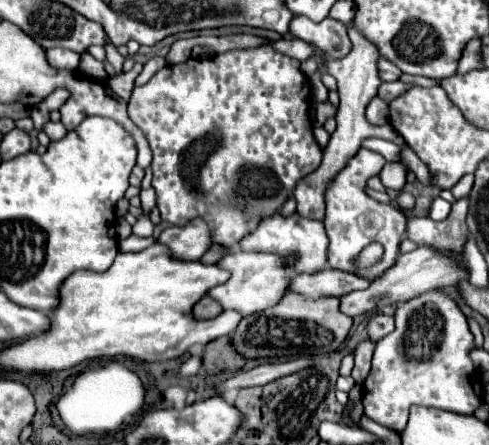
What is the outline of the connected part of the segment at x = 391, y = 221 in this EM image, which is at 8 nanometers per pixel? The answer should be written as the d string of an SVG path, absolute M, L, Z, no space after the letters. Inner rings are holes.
M362 148L348 162L348 166L334 178L334 182L328 186L328 190L326 190L326 218L324 218L324 226L326 226L326 234L330 238L330 246L328 246L328 266L330 268L344 270L344 272L354 272L354 274L358 274L362 278L366 276L368 280L374 280L380 274L384 274L390 266L394 266L394 262L398 260L400 242L402 242L402 236L406 234L408 218L394 204L390 204L390 202L388 204L376 202L366 192L368 178L372 178L372 174L378 174L384 164L386 164L386 160L382 158L382 154L374 154L372 150L364 150ZM370 242L380 242L384 246L382 260L376 262L368 270L352 268L350 262L354 262L354 258Z

